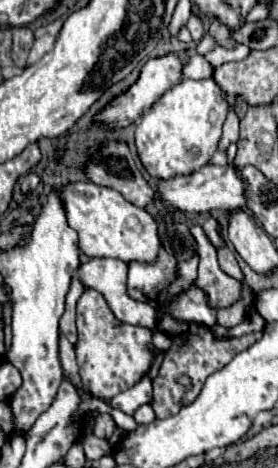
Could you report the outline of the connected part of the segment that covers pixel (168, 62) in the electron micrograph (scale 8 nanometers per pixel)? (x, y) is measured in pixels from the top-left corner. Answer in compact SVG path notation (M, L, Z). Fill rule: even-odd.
M176 54L148 60L148 62L144 64L144 68L142 68L142 74L140 74L138 82L136 82L128 92L116 96L116 98L96 116L96 120L102 120L104 126L110 126L110 124L128 126L128 124L136 122L136 120L142 116L144 108L148 108L150 104L154 104L154 102L160 98L160 94L164 94L168 88L172 88L172 86L182 78L180 70L182 70L182 62L180 62L180 58L178 58Z

